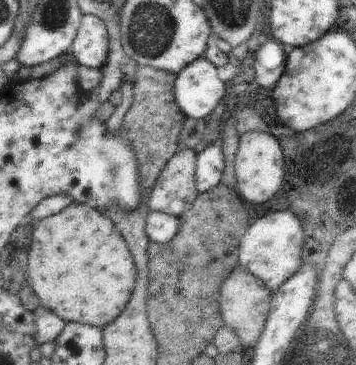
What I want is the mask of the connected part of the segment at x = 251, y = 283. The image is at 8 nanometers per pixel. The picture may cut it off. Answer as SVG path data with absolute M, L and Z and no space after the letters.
M240 267L233 270L222 283L220 289L220 314L227 324L238 335L244 349L256 347L263 333L265 322L270 312L270 299L273 292L258 278Z

